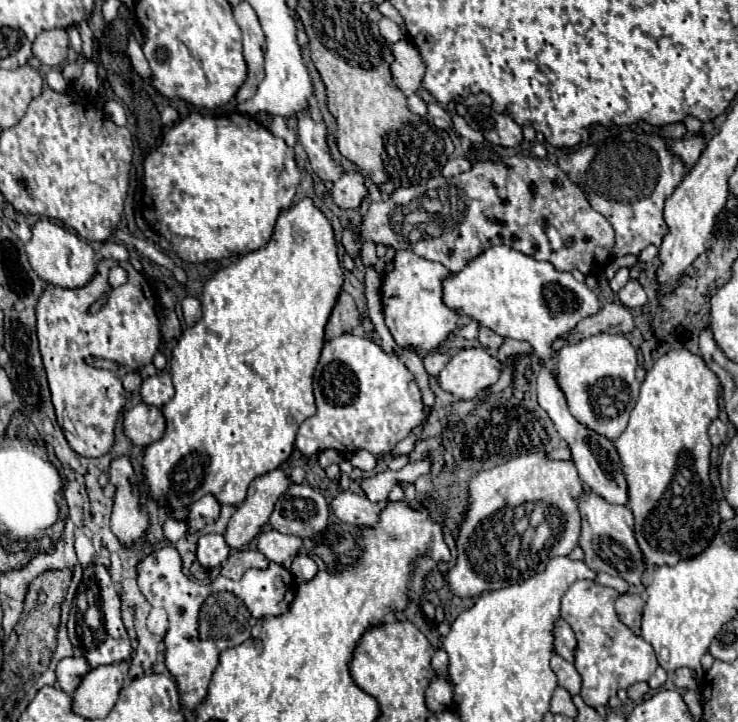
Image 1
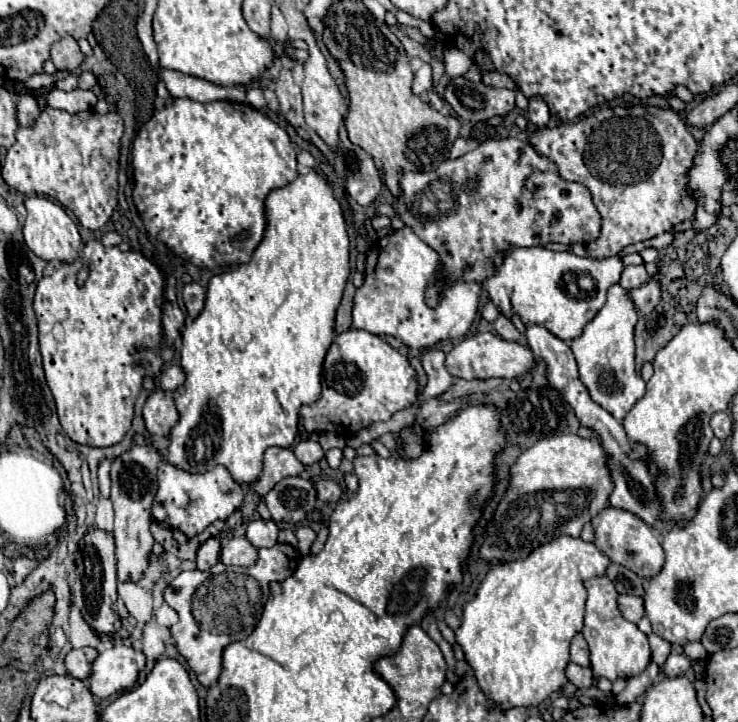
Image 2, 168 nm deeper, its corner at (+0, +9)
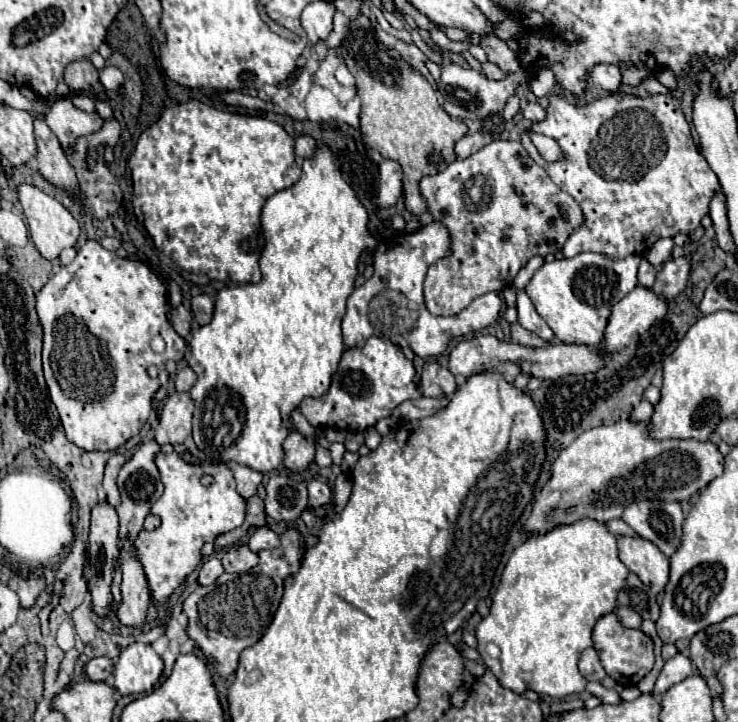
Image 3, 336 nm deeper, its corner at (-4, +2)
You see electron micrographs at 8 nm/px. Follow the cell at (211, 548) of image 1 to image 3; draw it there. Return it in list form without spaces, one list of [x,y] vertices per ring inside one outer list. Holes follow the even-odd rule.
[[[215,557],[205,559],[199,569],[199,585],[213,585],[221,573],[223,573],[223,565],[219,559]]]

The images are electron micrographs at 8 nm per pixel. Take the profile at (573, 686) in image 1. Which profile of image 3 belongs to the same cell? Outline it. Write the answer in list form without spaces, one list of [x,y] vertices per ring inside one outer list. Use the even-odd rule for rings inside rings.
[[[587,683],[587,691],[589,691],[591,695],[595,695],[601,703],[611,703],[611,705],[623,703],[623,699],[621,699],[621,695],[619,695],[617,691],[607,689],[607,687],[603,687],[601,683]]]

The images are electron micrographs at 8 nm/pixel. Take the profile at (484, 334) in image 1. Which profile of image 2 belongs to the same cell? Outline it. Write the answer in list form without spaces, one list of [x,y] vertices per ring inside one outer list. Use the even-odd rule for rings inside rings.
[[[499,316],[495,322],[493,322],[493,328],[495,328],[495,332],[501,336],[501,338],[505,338],[505,340],[519,340],[521,338],[521,334],[515,330],[515,326],[513,326],[513,322],[509,320],[509,318],[505,318],[505,316]]]

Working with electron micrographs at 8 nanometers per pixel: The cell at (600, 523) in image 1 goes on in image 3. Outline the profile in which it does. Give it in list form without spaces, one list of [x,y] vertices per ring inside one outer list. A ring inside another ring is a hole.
[[[617,537],[619,559],[635,573],[653,593],[663,593],[669,581],[669,559],[643,537]]]

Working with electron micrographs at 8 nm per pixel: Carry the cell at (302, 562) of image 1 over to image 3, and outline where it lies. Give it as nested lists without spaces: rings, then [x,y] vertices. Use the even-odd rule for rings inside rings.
[[[343,473],[337,475],[333,493],[335,493],[335,509],[333,509],[333,513],[339,513],[339,509],[343,509],[343,505],[347,503],[347,497],[351,495],[351,483],[349,483],[347,475],[343,475]]]

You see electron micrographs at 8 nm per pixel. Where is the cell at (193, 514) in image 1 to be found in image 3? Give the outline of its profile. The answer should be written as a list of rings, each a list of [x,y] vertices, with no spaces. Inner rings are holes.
[[[175,451],[155,455],[155,465],[161,473],[161,483],[165,485],[163,495],[151,505],[151,515],[161,519],[161,525],[155,531],[141,531],[133,541],[135,557],[143,565],[147,585],[151,591],[151,601],[157,607],[163,607],[169,595],[183,585],[189,573],[201,563],[201,547],[209,541],[215,541],[219,535],[237,529],[245,519],[245,499],[235,489],[233,473],[221,463],[193,465],[183,461]],[[211,473],[215,483],[203,487],[199,477]]]

